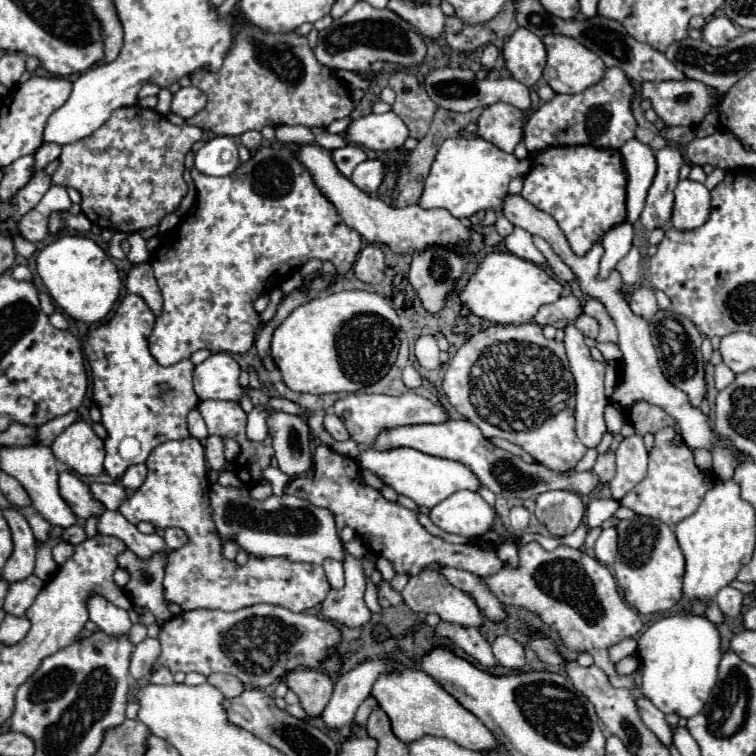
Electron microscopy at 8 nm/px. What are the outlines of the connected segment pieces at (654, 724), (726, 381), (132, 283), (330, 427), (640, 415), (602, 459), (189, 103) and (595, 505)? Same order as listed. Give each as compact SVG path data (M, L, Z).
M639 697L637 699L637 707L639 707L639 713L641 713L643 723L657 735L657 739L665 747L669 747L673 743L673 731L671 731L669 723L665 721L665 715L647 697Z
M725 363L715 365L715 387L721 391L727 385L731 385L731 381L735 381L735 373L731 373L731 369Z
M149 263L135 265L135 267L129 271L127 291L143 297L145 303L149 305L149 309L151 309L155 315L159 315L159 313L163 311L163 297L161 297L161 293L159 293L159 285L157 285L157 281L155 281L155 275L153 275L153 269L151 269Z
M327 413L327 415L325 415L323 427L325 427L325 431L327 431L335 441L347 441L347 439L349 439L349 433L347 433L343 421L341 421L337 415L333 415L333 413Z
M637 401L637 403L627 411L627 419L635 425L635 433L639 433L639 435L655 433L655 431L659 431L659 429L663 429L663 427L675 427L675 429L679 431L677 423L675 423L663 409L659 409L657 405L649 405L649 403L645 403L645 401Z
M609 449L605 453L601 453L595 461L593 471L601 477L601 483L609 483L615 475L615 453Z
M193 85L189 87L181 87L175 95L173 95L173 103L171 103L171 111L183 119L193 117L195 113L199 113L207 103L207 97Z
M593 499L587 507L587 527L593 529L593 527L599 527L603 521L611 519L613 513L619 509L619 501L615 499Z

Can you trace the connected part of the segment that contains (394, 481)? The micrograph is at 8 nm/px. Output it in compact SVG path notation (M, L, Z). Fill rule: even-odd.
M369 447L357 455L357 463L361 469L375 473L385 485L393 487L399 495L405 495L413 499L417 505L429 507L429 509L459 489L477 491L481 487L477 477L465 465L455 463L451 459L433 457L411 447L395 447L395 449L385 449L385 451Z

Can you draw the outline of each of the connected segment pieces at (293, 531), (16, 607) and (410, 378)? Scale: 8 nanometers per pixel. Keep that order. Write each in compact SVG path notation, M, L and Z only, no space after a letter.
M213 483L209 501L215 531L219 533L221 541L235 541L239 549L247 551L251 557L285 557L287 561L299 563L323 563L327 557L343 561L345 557L333 515L305 499L295 495L271 495L265 501L255 501L245 485L225 487Z
M29 575L27 579L19 581L19 583L13 583L9 587L9 593L5 597L5 613L11 613L11 615L17 615L17 617L23 617L25 611L33 605L33 599L37 597L37 593L43 589L43 581L35 575Z
M407 365L403 369L403 383L409 387L409 389L417 389L421 387L421 375L417 373L417 369L413 365Z

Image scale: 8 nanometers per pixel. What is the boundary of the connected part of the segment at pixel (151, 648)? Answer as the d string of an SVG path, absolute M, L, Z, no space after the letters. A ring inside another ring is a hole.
M145 639L143 643L135 645L135 651L131 655L131 667L129 667L129 673L135 677L135 679L143 679L151 673L153 669L153 663L157 661L161 653L161 645L159 645L159 639Z

